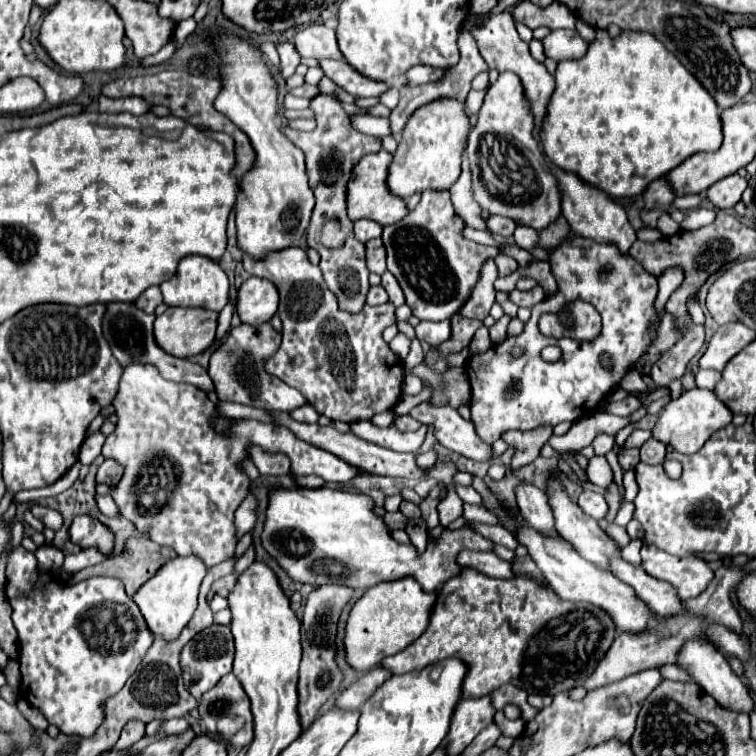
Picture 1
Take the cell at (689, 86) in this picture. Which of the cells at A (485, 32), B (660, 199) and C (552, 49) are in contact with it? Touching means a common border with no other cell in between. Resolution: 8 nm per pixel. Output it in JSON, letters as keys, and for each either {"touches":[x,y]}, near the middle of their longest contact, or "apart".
{"A":{"touches":[546,106]},"B":{"touches":[649,185]},"C":{"touches":[576,58]}}

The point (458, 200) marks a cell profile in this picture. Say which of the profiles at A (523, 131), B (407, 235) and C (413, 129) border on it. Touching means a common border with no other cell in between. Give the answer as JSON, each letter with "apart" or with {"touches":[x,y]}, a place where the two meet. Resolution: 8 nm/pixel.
{"A":{"touches":[471,181]},"B":{"touches":[454,209]},"C":{"touches":[460,171]}}

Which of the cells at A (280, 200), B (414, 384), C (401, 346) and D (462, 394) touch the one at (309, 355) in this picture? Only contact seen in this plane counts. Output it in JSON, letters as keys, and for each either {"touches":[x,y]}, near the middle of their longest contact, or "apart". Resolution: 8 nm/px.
{"A":{"touches":[269,252]},"B":{"touches":[401,385]},"C":{"touches":[394,353]},"D":{"touches":[403,369]}}

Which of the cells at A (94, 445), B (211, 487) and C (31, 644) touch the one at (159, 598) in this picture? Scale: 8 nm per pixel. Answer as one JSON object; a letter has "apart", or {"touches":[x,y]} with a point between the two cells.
{"A":"apart","B":{"touches":[196,557]},"C":{"touches":[142,616]}}

